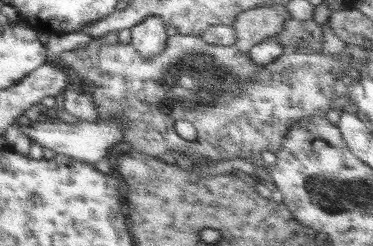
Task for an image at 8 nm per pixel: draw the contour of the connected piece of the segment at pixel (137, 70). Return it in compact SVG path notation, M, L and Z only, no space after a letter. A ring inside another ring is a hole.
M180 35L172 36L167 41L166 48L156 54L156 56L150 56L150 58L144 58L141 56L140 52L134 48L130 43L116 43L110 46L106 46L94 39L88 46L80 47L72 51L65 51L58 58L55 59L59 62L62 67L72 68L74 72L79 76L80 79L88 81L90 87L92 87L92 101L94 101L94 107L98 112L98 116L102 117L103 114L108 117L116 117L116 119L124 119L127 122L132 122L137 129L131 137L129 137L123 144L125 145L127 152L136 151L137 153L142 153L144 155L152 157L163 158L164 153L170 152L179 158L179 154L186 154L188 157L200 157L204 160L210 160L210 162L219 162L221 160L228 160L233 158L244 158L244 160L250 160L254 163L254 166L261 168L261 170L268 170L269 165L262 159L262 152L273 152L280 150L290 130L290 126L294 126L300 118L308 118L308 116L325 116L325 114L330 110L330 108L336 107L336 92L334 92L334 86L337 79L342 78L342 76L349 76L352 74L355 68L355 63L352 62L352 57L345 56L345 51L338 56L326 56L321 52L304 54L300 52L294 52L292 54L282 54L278 58L274 59L270 64L266 66L257 66L252 62L252 58L248 55L238 52L238 48L234 45L222 46L222 45L212 45L207 44L204 40L201 40L199 36L193 35ZM163 103L168 103L171 106L171 114L165 114L162 112L161 105ZM176 120L188 120L190 121L197 130L197 138L194 141L188 141L180 137L176 130L174 129L174 122Z

